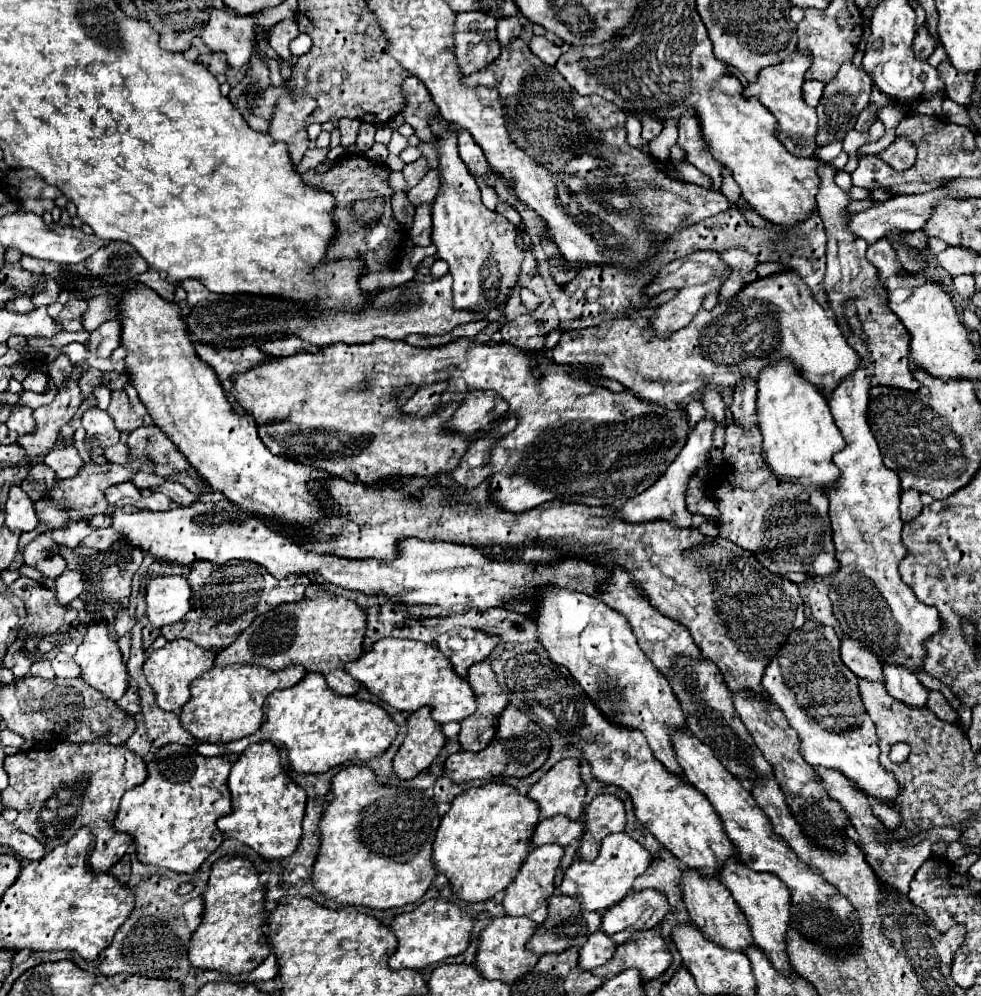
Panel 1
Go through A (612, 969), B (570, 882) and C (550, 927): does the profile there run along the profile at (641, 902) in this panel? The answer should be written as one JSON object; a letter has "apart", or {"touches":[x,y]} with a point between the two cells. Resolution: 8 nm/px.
{"A":{"touches":[633,934]},"B":{"touches":[616,903]},"C":{"touches":[600,920]}}

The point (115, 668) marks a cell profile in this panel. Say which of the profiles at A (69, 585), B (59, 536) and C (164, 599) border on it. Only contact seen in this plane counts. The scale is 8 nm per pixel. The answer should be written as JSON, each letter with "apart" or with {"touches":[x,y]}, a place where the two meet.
{"A":"apart","B":"apart","C":"apart"}

